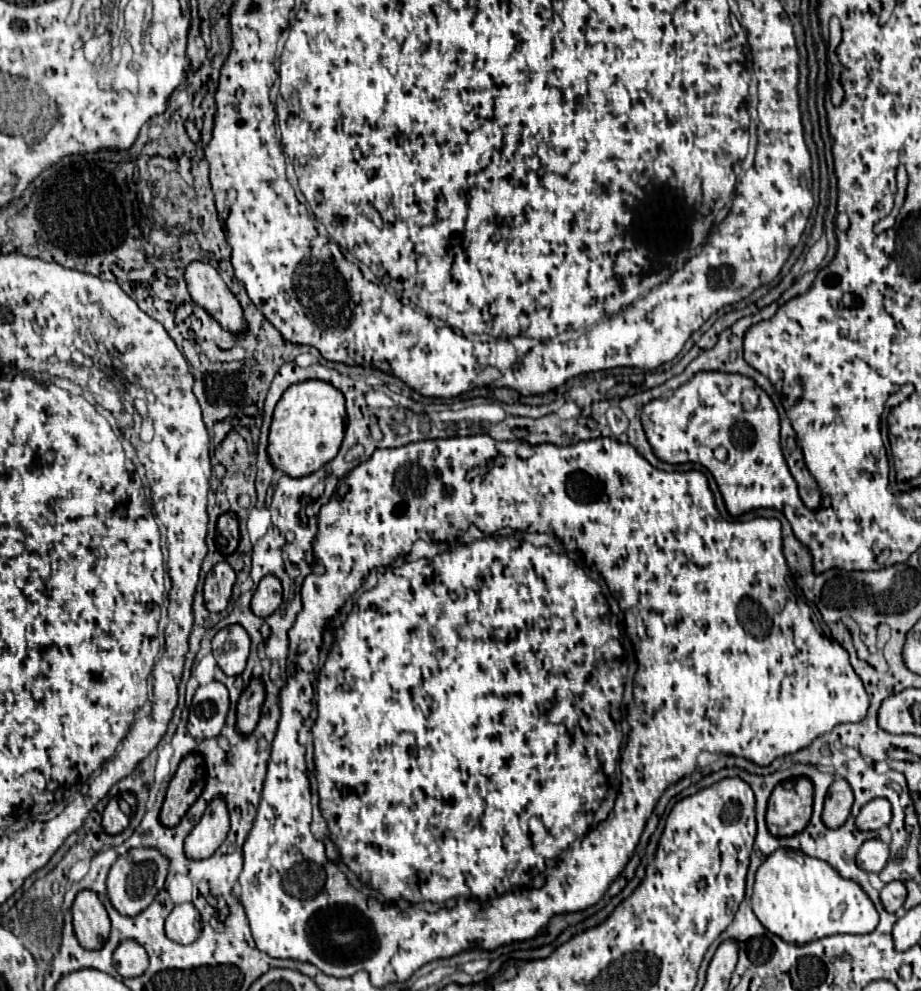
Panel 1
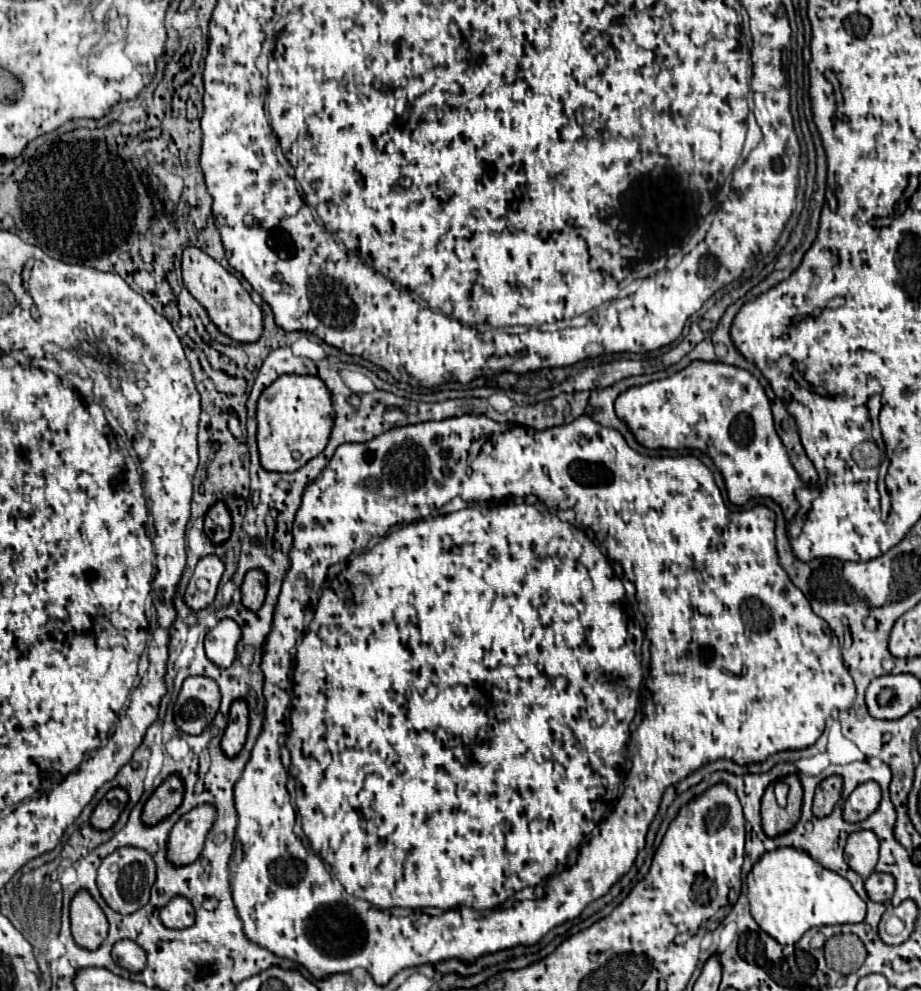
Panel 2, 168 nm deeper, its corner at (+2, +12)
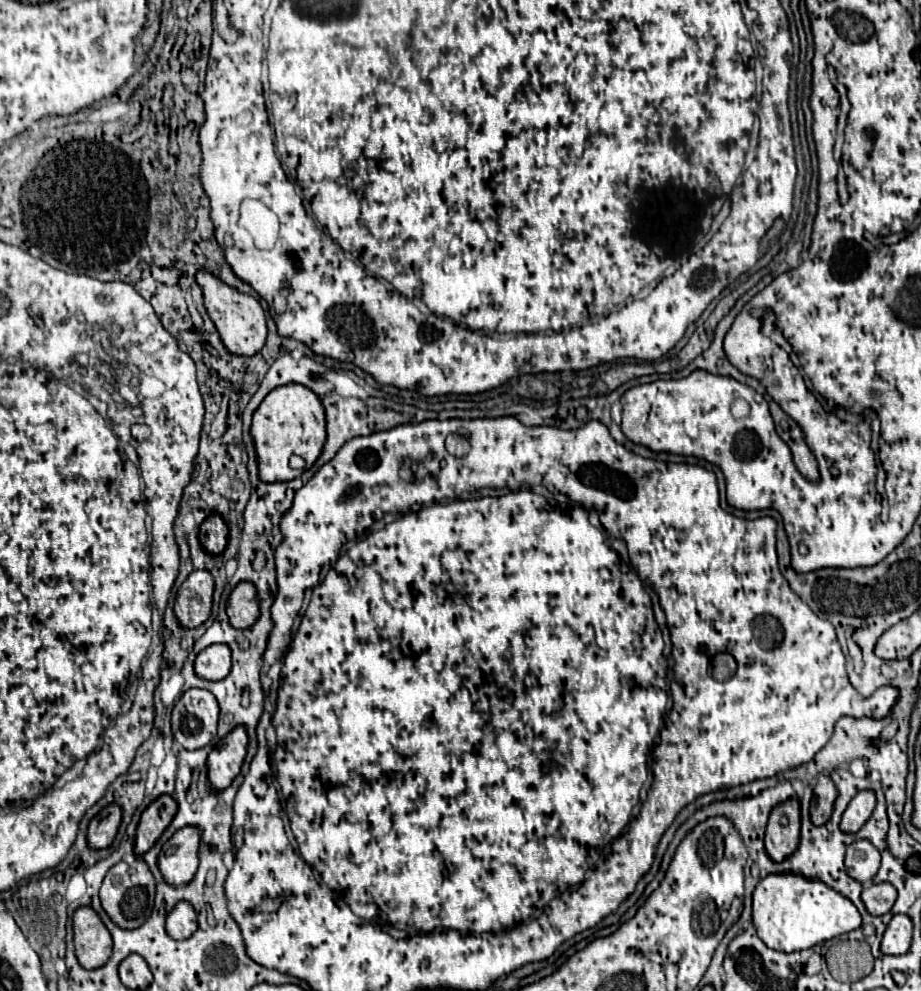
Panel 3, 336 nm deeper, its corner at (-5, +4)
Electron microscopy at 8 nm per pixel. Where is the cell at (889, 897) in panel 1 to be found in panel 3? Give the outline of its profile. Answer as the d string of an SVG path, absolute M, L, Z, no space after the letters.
M873 883L863 889L861 899L871 915L885 915L897 901L897 889L891 883Z

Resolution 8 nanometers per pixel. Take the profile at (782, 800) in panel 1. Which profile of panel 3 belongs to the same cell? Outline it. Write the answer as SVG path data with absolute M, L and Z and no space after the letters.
M795 797L779 803L771 811L765 833L765 849L773 861L783 861L797 849L799 829L801 829L801 805Z

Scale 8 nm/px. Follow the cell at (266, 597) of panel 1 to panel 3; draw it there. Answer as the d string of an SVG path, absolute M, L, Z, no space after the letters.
M239 583L231 597L227 615L231 625L237 629L247 629L259 619L259 599L257 599L257 587L253 583Z

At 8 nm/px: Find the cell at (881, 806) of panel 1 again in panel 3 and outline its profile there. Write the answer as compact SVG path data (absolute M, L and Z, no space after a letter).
M871 789L859 791L851 799L851 803L847 805L847 809L843 813L841 829L845 833L857 833L867 823L867 819L871 817L871 813L875 809L875 803L877 803L877 797L875 797L875 793Z

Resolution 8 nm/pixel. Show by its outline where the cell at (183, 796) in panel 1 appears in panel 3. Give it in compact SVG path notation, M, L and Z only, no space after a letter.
M171 795L157 797L141 815L135 839L135 853L145 853L163 835L167 825L177 815L177 801Z

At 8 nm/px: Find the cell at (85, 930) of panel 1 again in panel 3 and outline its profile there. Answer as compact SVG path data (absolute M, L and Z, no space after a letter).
M79 907L73 917L75 955L85 969L103 967L111 957L111 933L91 907Z

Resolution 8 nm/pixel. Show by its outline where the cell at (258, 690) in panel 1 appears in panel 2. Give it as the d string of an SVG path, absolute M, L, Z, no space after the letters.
M234 701L230 707L230 721L220 741L220 749L224 749L226 757L236 757L246 741L248 731L248 707L244 701Z

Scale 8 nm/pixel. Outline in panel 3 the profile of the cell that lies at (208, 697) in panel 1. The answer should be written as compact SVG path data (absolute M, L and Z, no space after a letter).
M187 689L173 707L173 737L185 749L199 749L211 743L217 733L219 703L207 689Z

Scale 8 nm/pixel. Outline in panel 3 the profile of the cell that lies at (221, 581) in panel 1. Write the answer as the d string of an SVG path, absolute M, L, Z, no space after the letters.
M193 571L177 591L175 615L183 627L199 627L211 615L215 581L209 571Z

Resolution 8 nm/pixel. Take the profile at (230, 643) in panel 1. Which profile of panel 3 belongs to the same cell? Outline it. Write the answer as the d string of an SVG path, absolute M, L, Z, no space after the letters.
M217 643L209 645L205 651L199 653L195 659L195 673L209 681L225 679L231 671L231 649L229 645Z

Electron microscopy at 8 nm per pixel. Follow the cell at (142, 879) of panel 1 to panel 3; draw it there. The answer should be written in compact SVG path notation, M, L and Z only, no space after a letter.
M139 857L131 865L127 861L119 861L109 869L109 873L103 879L101 891L101 905L111 917L113 923L117 923L121 929L135 929L141 927L147 917L153 911L153 899L155 899L155 877L149 871L149 865Z

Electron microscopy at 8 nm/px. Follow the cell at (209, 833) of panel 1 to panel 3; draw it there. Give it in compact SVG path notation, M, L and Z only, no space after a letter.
M193 825L179 829L159 853L159 869L169 885L189 883L199 867L201 831Z

